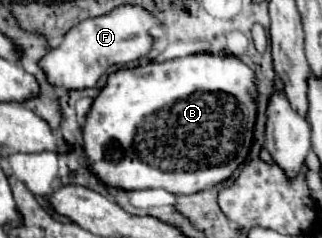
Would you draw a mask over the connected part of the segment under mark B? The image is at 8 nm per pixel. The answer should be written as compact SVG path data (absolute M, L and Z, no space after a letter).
M198 53L198 55L188 55L182 59L172 59L172 61L164 61L164 63L146 63L134 69L118 69L116 73L112 73L106 81L106 85L102 87L102 91L96 95L88 115L86 115L86 123L82 129L82 149L86 153L88 159L88 167L92 169L92 173L108 187L120 187L124 191L134 191L134 189L164 189L168 193L174 195L190 195L190 193L198 193L210 185L216 185L224 179L228 179L234 169L244 161L244 157L248 155L250 143L252 143L252 127L254 127L254 119L256 119L256 77L250 71L248 65L244 65L242 61L238 61L236 57L230 55L208 55L208 53Z

